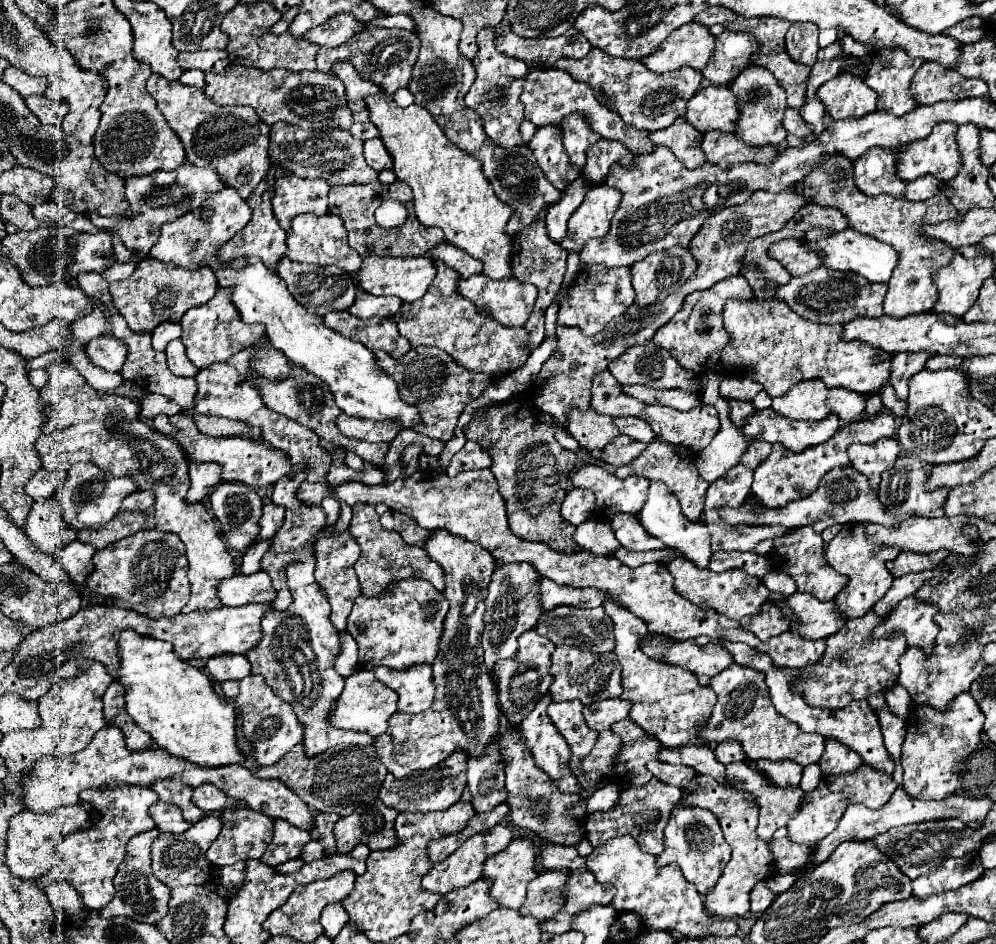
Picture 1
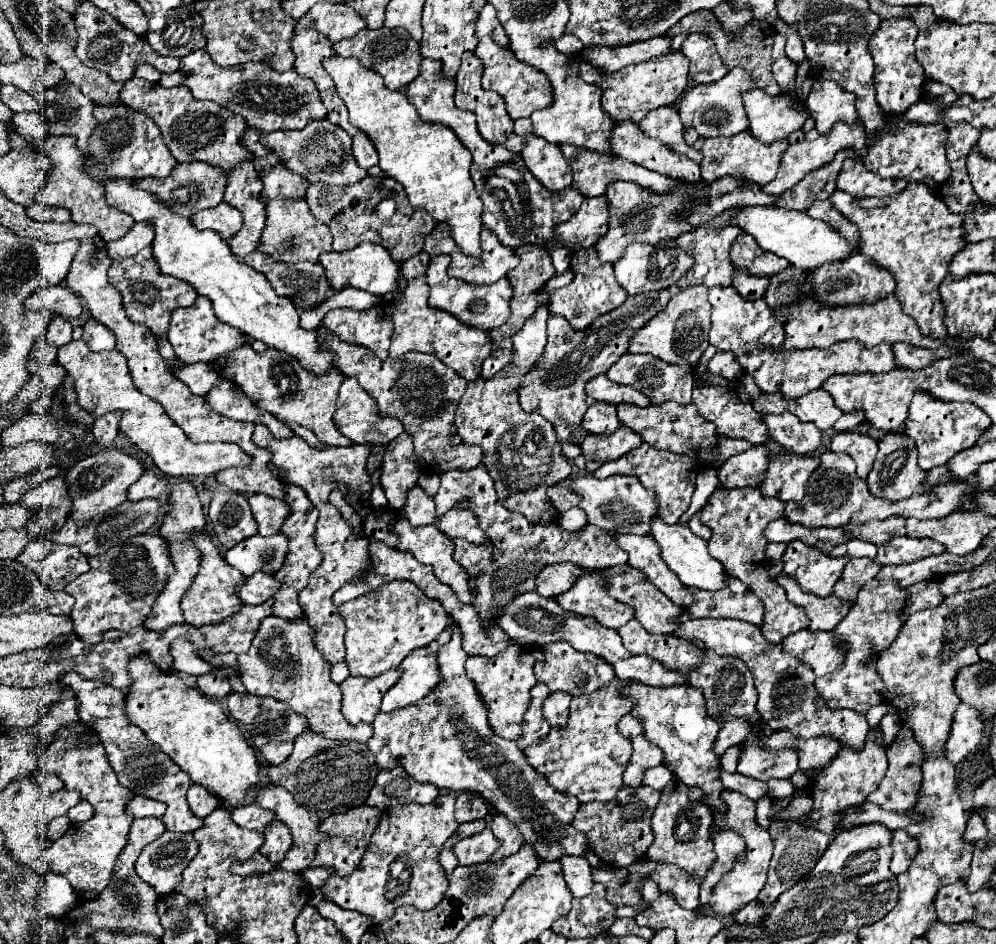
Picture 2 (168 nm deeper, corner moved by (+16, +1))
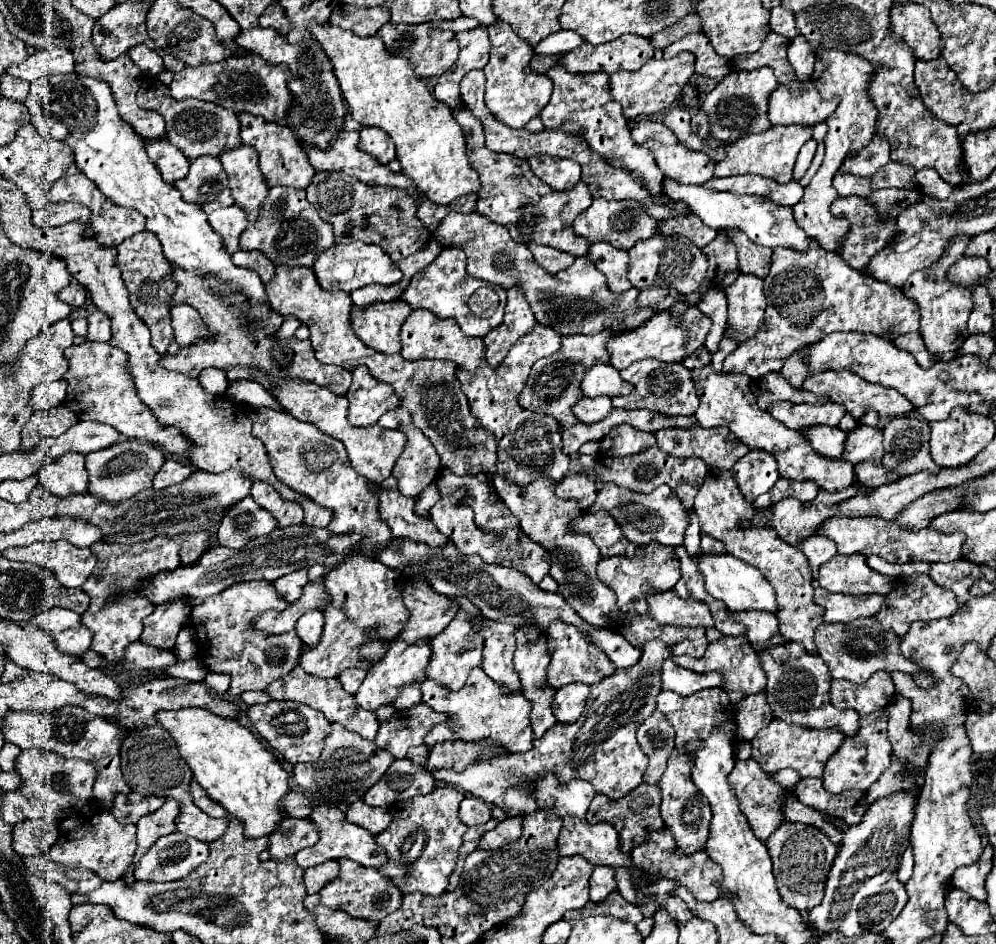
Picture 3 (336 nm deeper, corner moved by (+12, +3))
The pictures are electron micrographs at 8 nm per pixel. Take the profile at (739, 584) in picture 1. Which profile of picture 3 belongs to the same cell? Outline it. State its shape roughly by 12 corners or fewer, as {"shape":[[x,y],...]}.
{"shape":[[728,611],[754,649],[784,643],[768,611]]}

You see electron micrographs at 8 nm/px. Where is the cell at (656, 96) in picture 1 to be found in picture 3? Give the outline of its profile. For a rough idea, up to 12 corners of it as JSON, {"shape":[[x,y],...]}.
{"shape":[[688,51],[610,75],[626,119],[672,107],[694,75]]}

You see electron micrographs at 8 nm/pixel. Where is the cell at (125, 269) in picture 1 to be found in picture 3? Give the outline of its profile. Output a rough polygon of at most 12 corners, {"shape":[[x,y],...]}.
{"shape":[[218,157],[190,161],[174,187],[206,213],[234,205]]}

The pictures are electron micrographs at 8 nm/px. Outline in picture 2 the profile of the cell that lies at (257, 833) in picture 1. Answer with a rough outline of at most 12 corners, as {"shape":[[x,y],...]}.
{"shape":[[250,803],[232,811],[236,825],[264,831],[274,811]]}

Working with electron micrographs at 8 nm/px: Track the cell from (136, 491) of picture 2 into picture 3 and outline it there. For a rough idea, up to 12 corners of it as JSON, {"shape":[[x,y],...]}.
{"shape":[[164,461],[152,487],[182,483],[192,469],[178,461]]}

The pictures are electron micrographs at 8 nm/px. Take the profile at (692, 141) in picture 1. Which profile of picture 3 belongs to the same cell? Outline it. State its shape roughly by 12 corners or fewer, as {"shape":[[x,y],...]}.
{"shape":[[684,107],[668,109],[664,125],[680,145],[702,151],[702,139],[690,131],[690,113]]}

